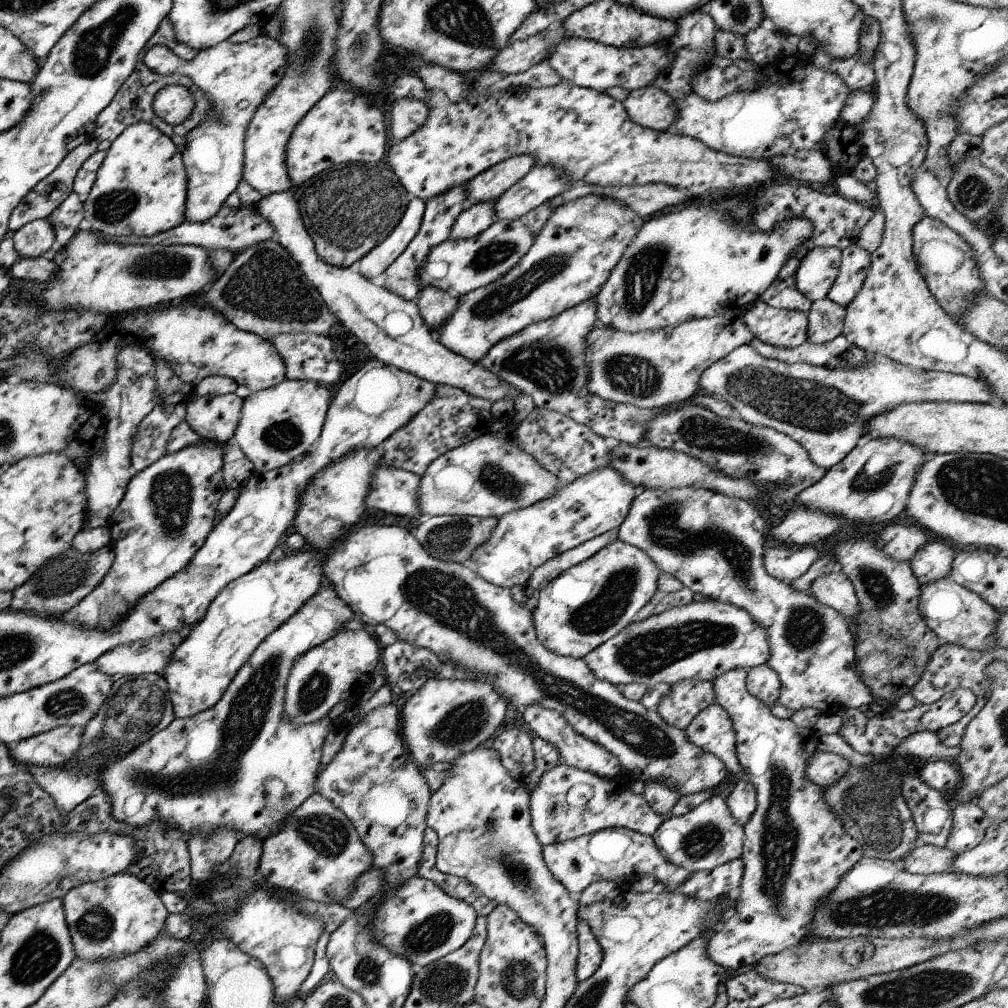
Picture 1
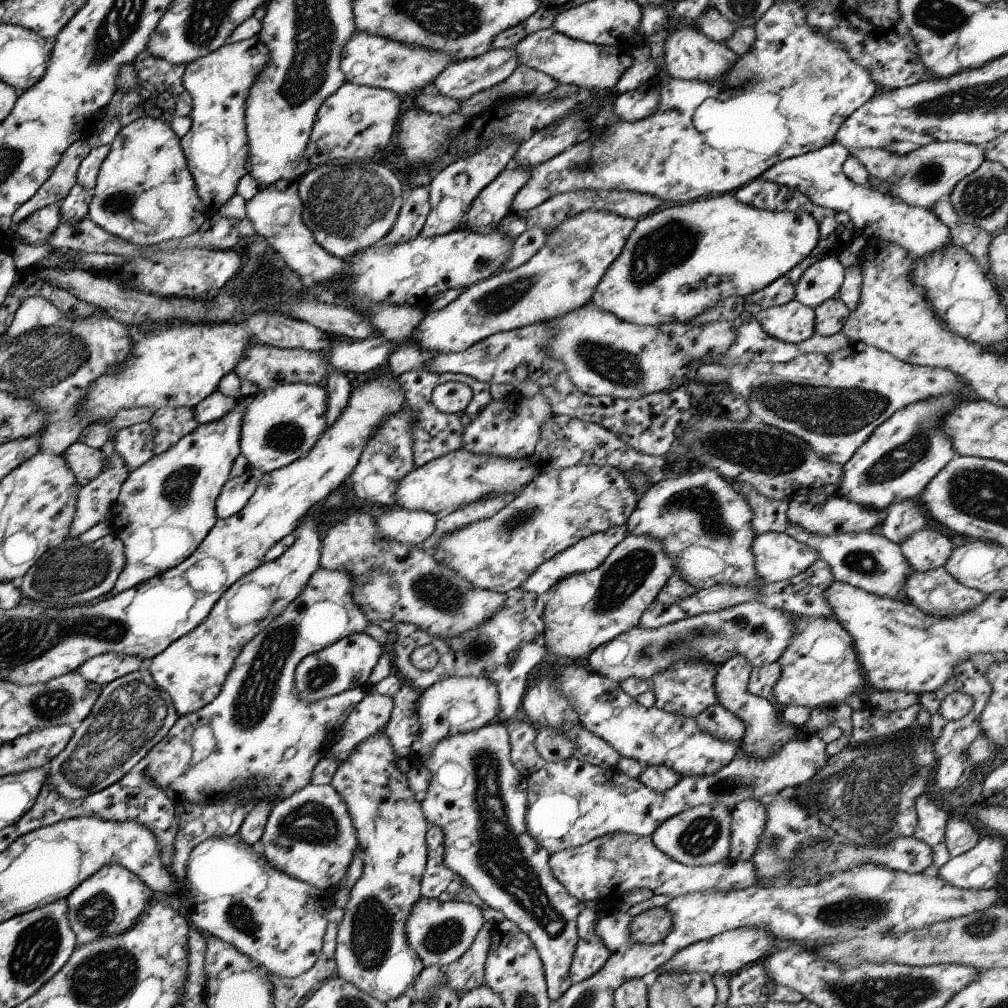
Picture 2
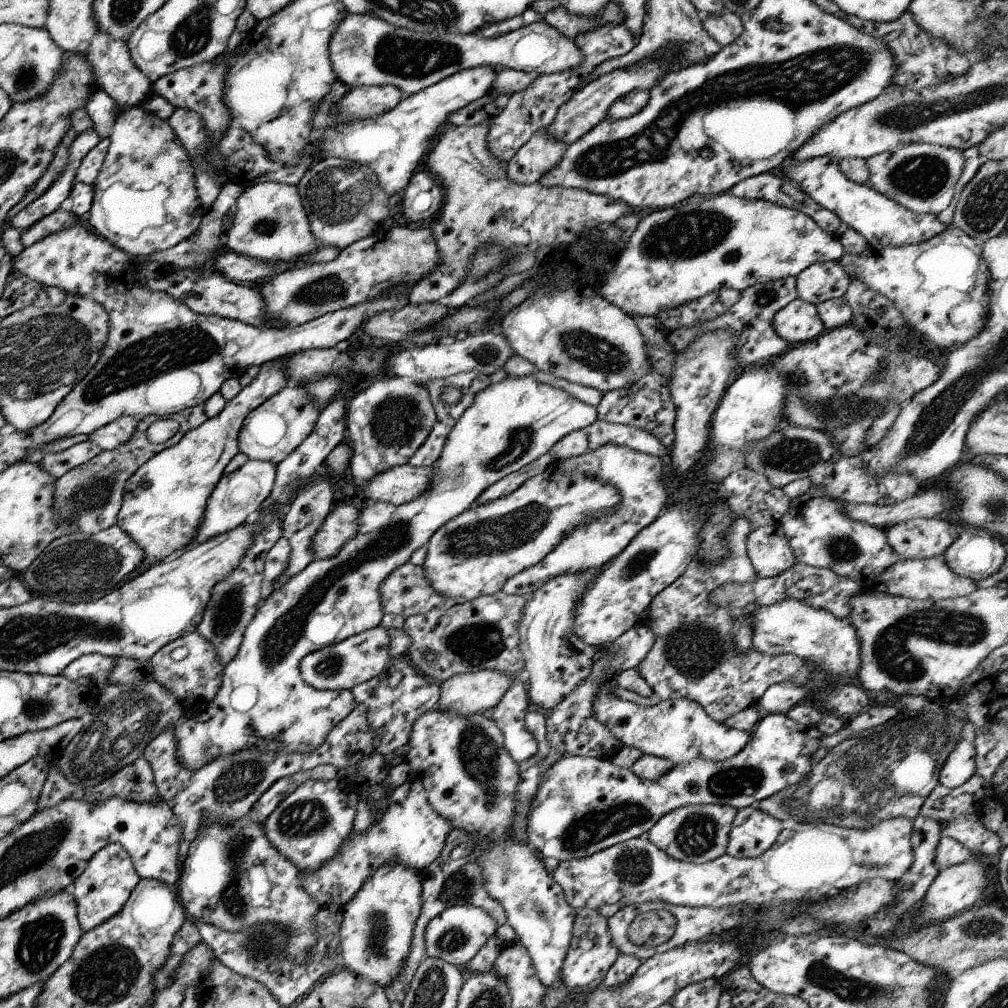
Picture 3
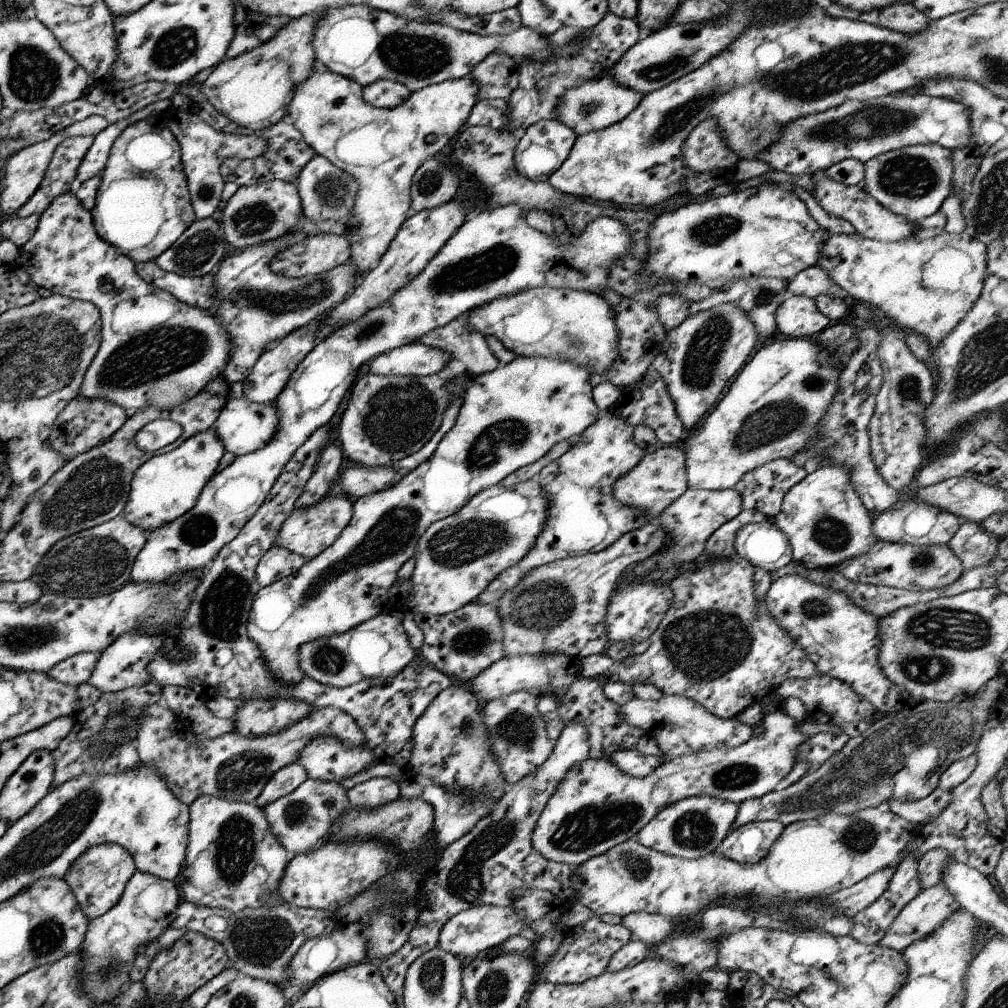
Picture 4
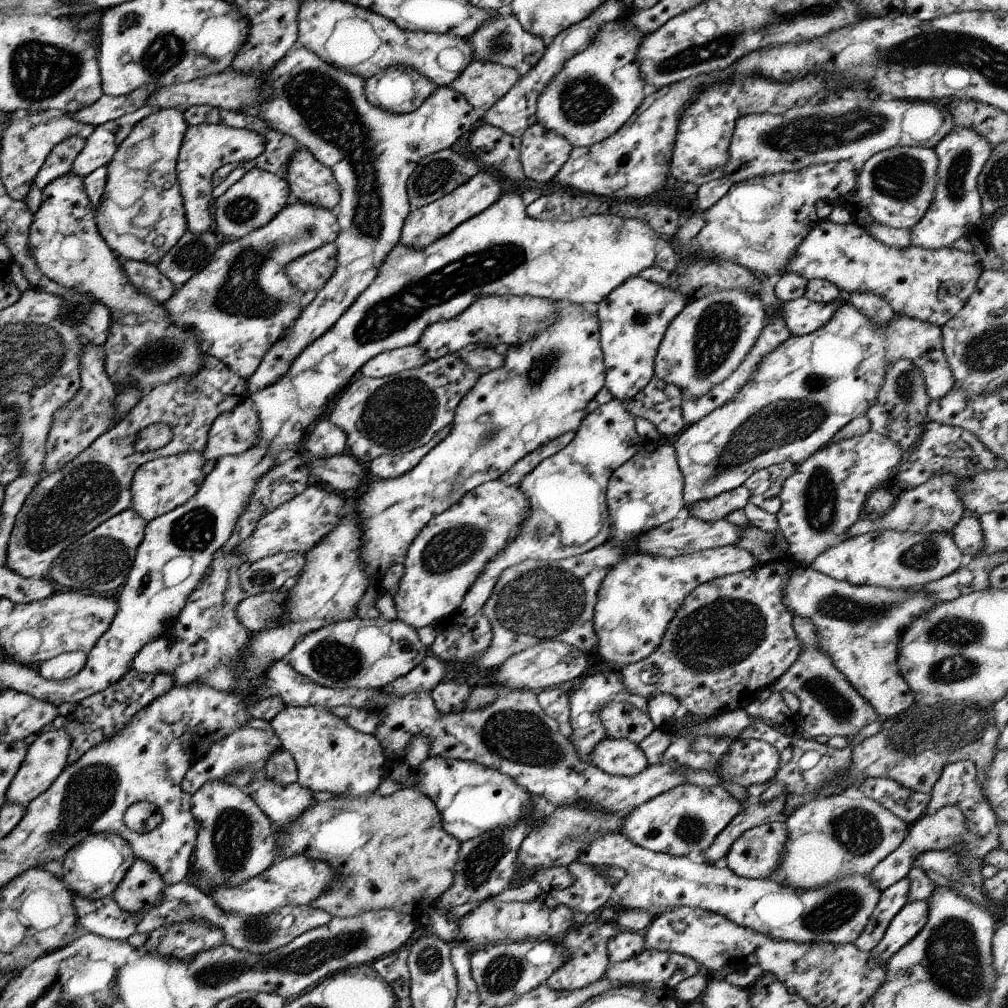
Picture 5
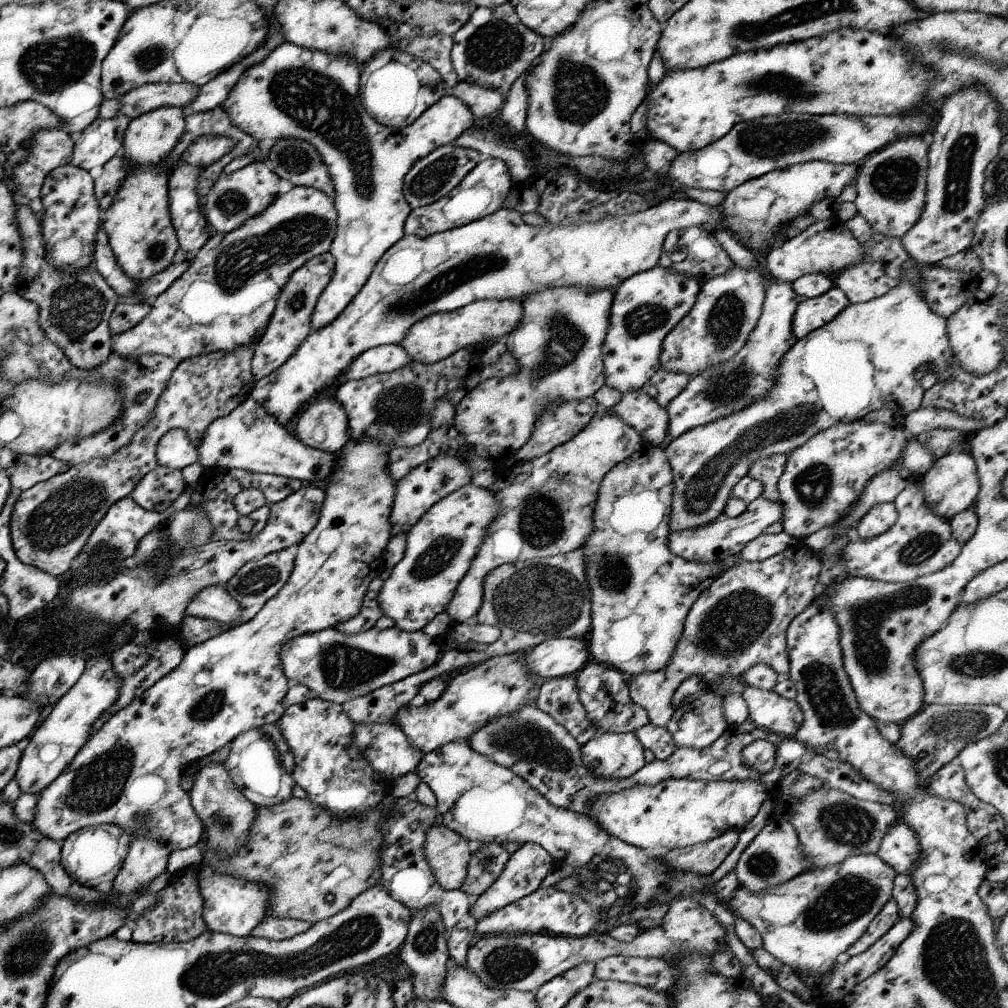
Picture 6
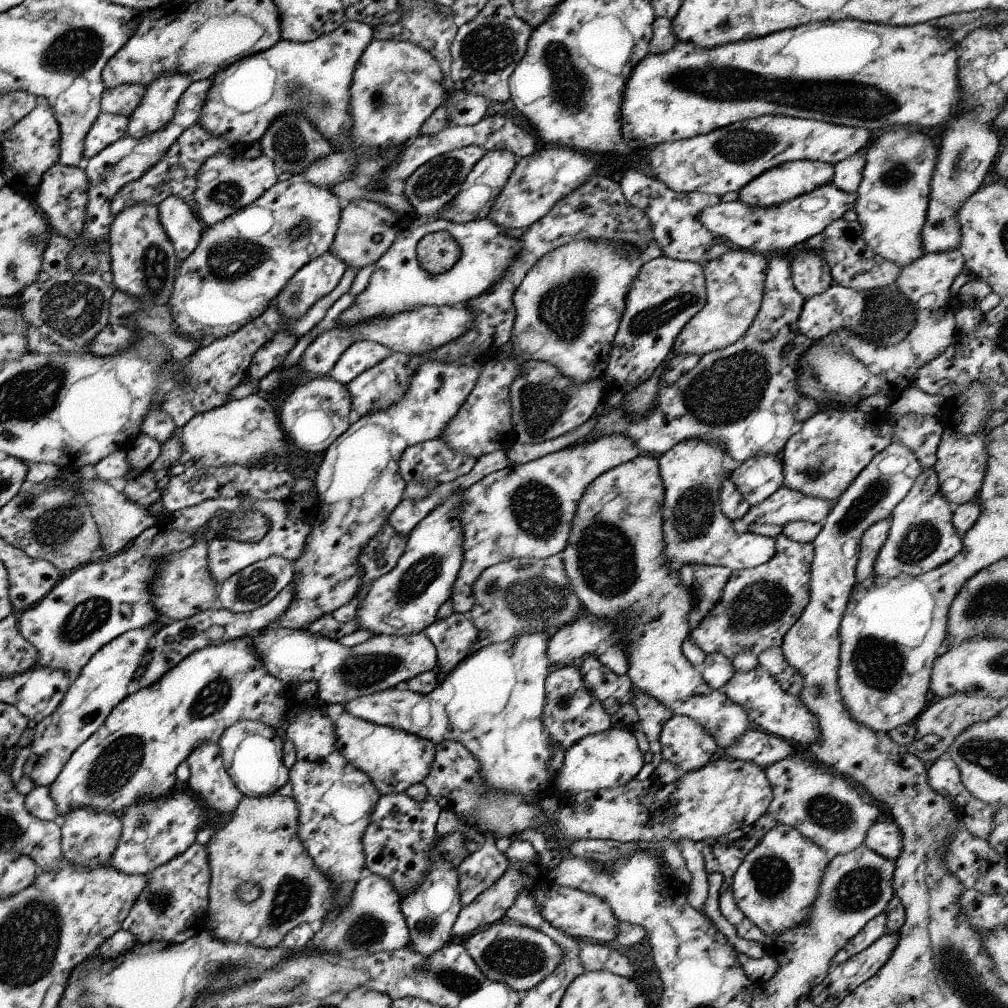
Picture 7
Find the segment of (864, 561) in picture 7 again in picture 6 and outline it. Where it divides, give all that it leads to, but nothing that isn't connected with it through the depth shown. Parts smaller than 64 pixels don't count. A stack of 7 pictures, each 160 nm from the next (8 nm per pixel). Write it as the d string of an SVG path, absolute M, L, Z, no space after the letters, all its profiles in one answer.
M892 502L876 504L863 513L852 534L860 539L873 538L885 532L897 517L897 511Z

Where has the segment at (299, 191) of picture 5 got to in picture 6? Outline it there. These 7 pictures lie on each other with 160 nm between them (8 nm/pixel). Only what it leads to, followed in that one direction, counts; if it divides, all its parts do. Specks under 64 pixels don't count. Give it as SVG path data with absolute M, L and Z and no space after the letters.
M279 139L268 152L266 163L272 172L293 186L315 188L335 198L333 182L313 146L300 139Z

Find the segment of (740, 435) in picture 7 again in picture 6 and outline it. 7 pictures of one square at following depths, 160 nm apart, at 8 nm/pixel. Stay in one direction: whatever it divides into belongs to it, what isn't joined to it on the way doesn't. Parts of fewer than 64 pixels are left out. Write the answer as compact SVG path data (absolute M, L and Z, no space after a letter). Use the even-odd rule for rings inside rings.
M768 280L765 290L761 316L735 356L691 377L683 390L669 402L666 408L668 440L677 438L686 430L742 409L770 389L779 359L796 341L791 332L791 319L797 303L805 298L796 295L789 283ZM778 454L772 458L759 459L753 462L751 466L748 466L747 475L761 483L761 497L765 497L769 501L778 502L779 494L776 484L783 472L786 457L784 454Z

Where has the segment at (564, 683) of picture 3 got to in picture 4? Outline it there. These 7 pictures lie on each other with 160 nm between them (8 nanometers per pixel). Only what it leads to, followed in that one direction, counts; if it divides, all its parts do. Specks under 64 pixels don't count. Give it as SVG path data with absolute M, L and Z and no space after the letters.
M649 522L597 553L575 555L531 569L495 603L502 624L504 656L555 653L580 660L603 654L609 643L603 624L608 598L628 568L660 551L665 541L656 522Z

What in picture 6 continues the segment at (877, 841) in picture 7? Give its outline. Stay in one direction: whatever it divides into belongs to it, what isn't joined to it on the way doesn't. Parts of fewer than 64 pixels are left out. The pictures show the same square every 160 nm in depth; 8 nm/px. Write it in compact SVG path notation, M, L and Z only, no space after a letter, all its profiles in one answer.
M897 822L883 835L876 855L898 875L908 873L916 866L920 852L915 831L903 822Z

